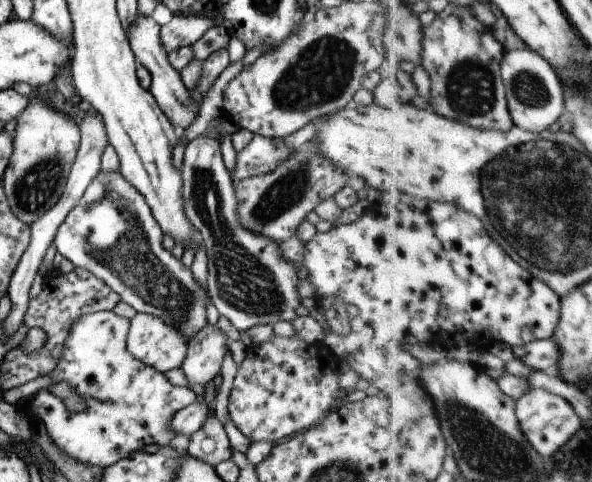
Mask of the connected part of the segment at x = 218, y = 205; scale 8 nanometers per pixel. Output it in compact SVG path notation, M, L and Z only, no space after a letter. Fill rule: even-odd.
M203 134L185 144L179 176L180 200L182 200L184 216L198 233L199 240L204 243L204 252L208 259L206 291L217 314L226 318L237 331L248 330L258 324L292 322L297 316L294 310L300 305L301 299L296 292L298 265L284 260L278 254L276 242L262 238L250 230L246 232L246 228L242 228L242 224L238 222L238 214L236 214L238 204L234 198L233 184L221 160L218 140Z

